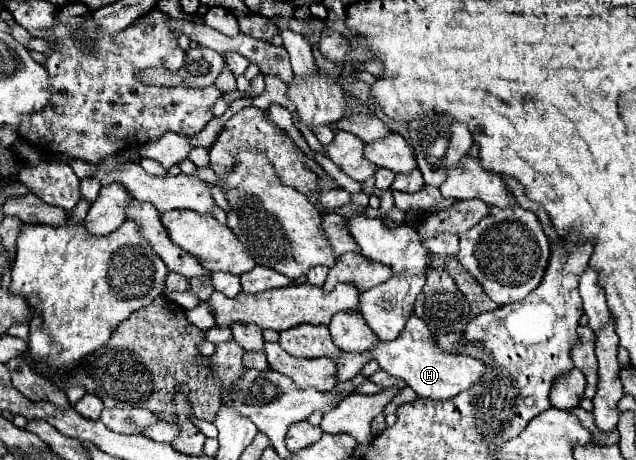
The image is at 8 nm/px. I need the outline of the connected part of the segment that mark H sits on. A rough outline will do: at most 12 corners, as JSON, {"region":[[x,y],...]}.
{"region":[[415,315],[373,357],[419,397],[477,385],[483,361],[443,351]]}

